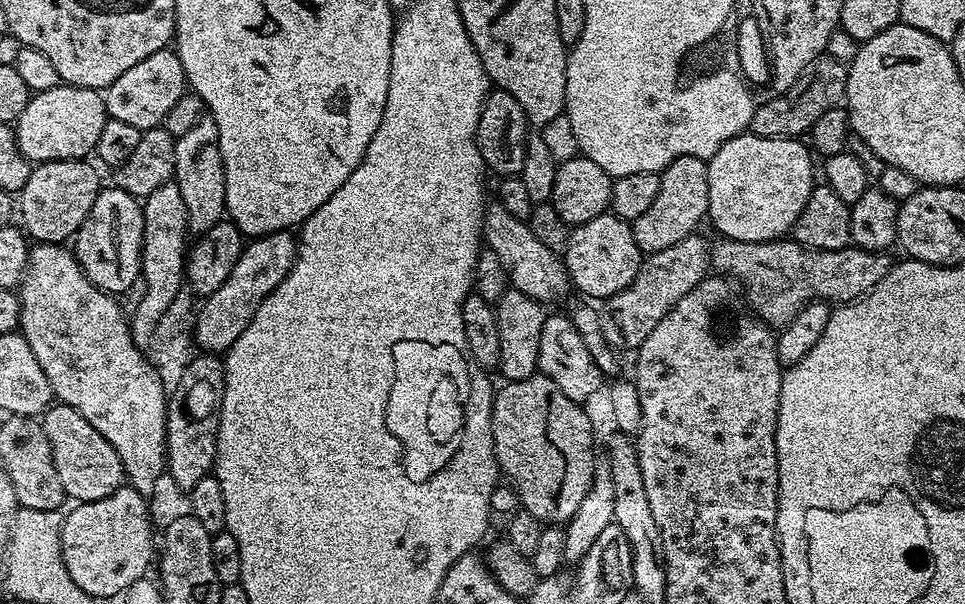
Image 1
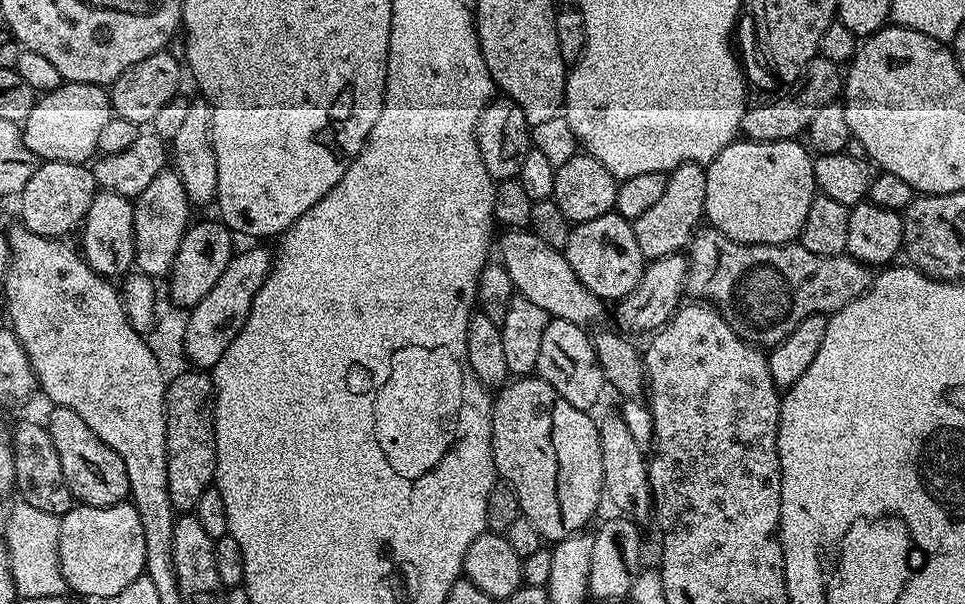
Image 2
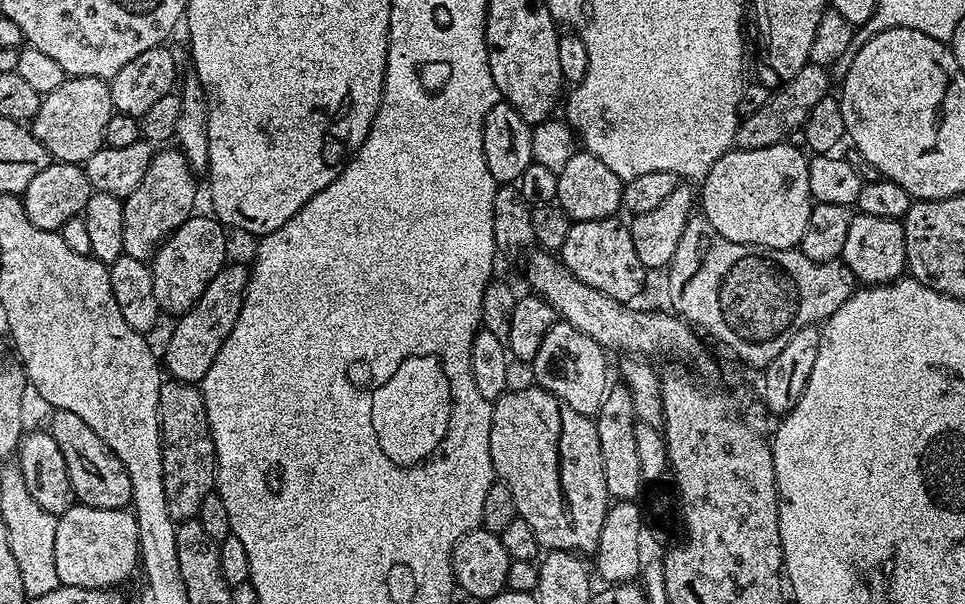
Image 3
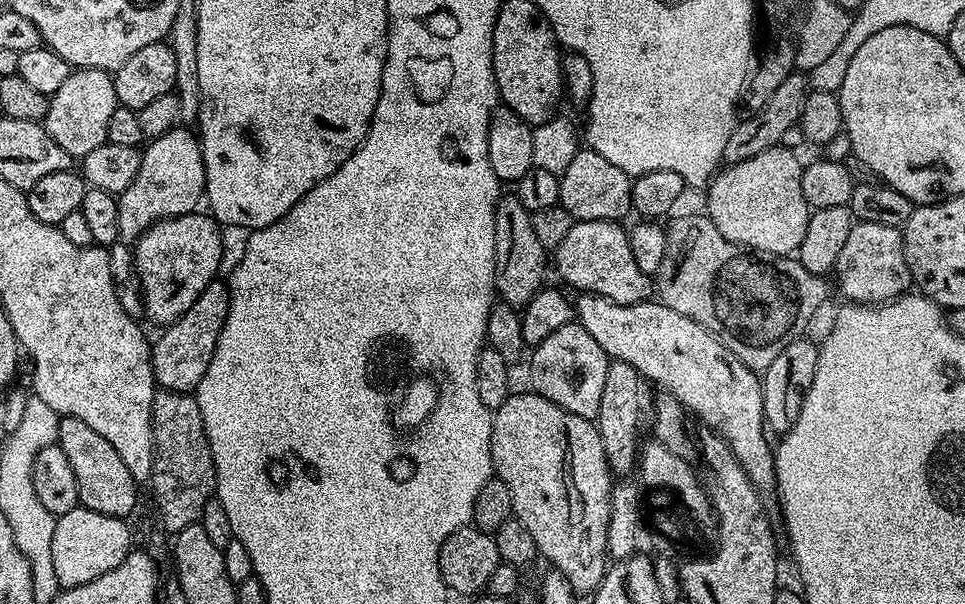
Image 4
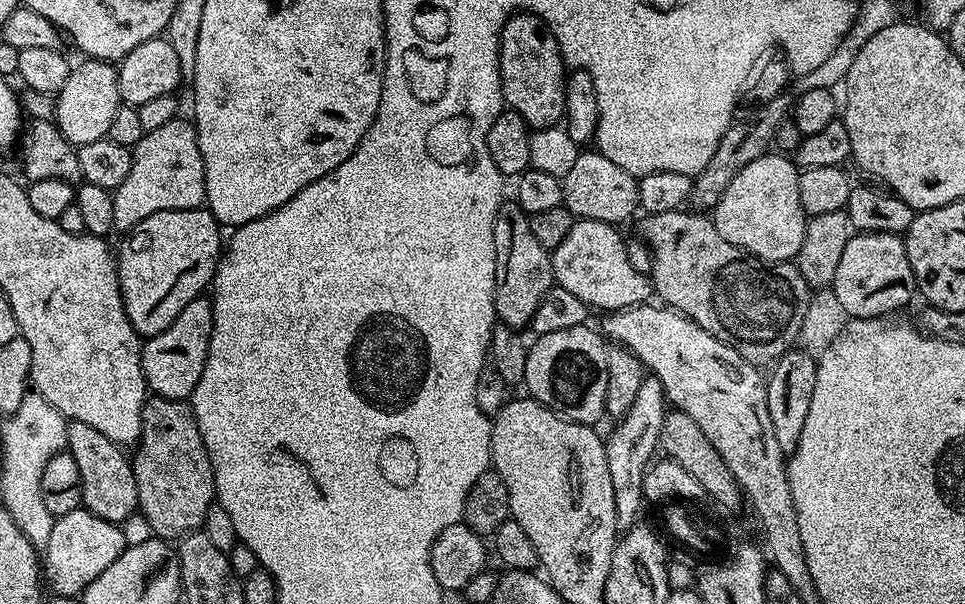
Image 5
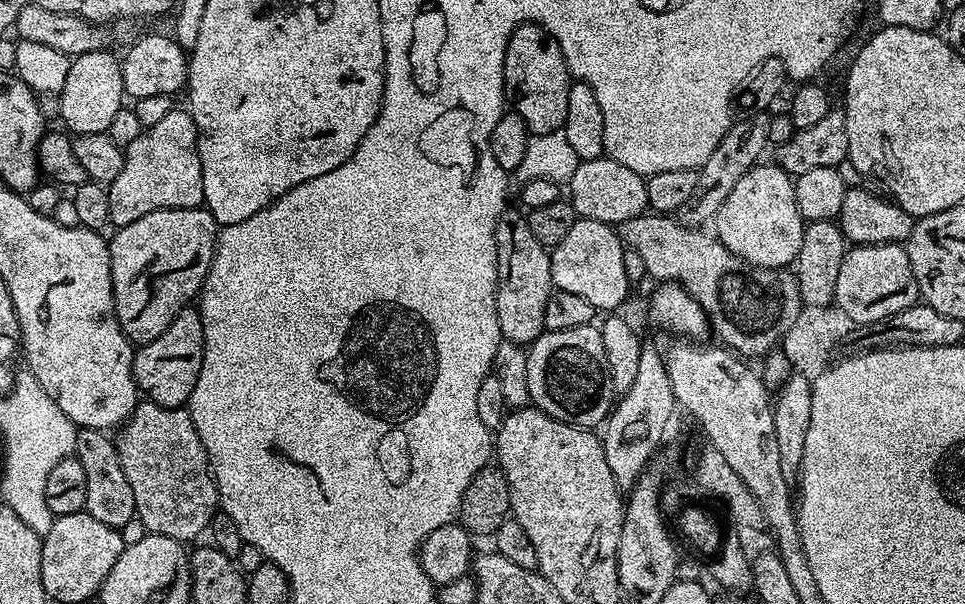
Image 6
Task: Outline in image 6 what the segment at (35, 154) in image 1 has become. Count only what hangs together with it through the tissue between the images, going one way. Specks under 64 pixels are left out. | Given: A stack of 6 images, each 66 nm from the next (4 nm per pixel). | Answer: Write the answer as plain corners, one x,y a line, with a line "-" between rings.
108,50
82,54
72,60
70,74
66,74
66,86
59,92
60,114
63,127
77,136
107,133
114,114
125,103
126,97
122,86
120,60
112,57

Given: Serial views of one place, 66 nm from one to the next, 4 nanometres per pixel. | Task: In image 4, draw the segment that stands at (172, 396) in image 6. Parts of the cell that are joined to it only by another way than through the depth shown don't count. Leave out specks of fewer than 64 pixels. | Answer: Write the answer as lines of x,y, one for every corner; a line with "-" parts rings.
217,278
206,286
206,290
202,290
202,294
198,294
194,306
186,310
181,320
175,320
161,331
164,333
151,345
152,369
161,389
195,393
198,382
202,382
202,374
206,374
206,366
210,366
210,358
214,358
227,313
228,286
223,279

